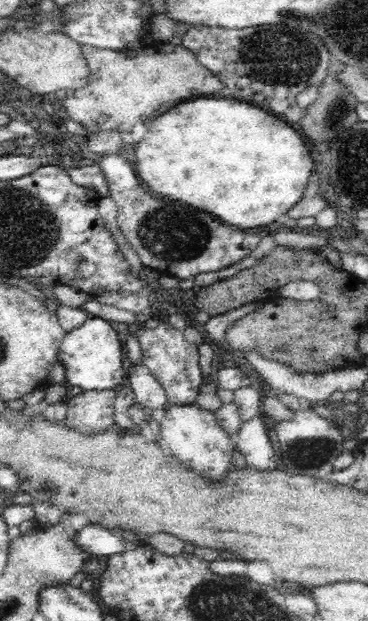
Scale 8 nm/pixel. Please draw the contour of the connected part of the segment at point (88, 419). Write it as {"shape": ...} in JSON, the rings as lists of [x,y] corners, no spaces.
{"shape":[[[116,389],[103,391],[82,390],[71,399],[65,399],[66,427],[79,435],[95,436],[109,431],[114,420]]]}

